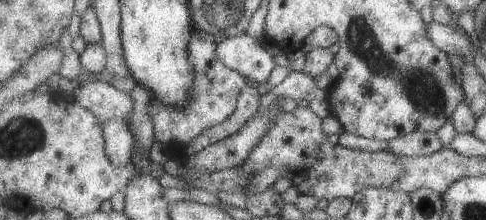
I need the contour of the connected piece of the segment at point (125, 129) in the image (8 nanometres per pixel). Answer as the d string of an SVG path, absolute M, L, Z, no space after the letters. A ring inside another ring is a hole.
M107 120L103 126L109 159L119 167L129 167L133 161L134 138L126 121Z

